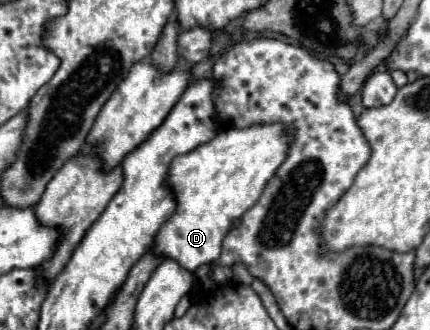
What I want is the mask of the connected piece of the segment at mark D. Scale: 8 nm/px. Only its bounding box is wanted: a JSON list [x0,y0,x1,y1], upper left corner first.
[154,122,294,272]

